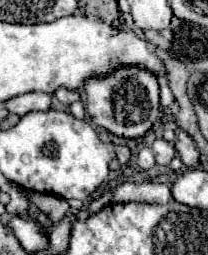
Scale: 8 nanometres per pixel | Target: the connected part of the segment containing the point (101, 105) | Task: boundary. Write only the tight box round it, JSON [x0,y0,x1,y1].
[83,67,159,137]

